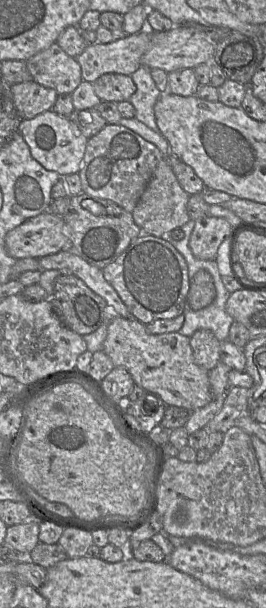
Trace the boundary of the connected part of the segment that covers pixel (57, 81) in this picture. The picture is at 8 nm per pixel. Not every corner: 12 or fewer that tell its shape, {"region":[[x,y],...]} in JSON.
{"region":[[57,43],[28,59],[33,81],[72,94],[83,81],[77,59]]}

